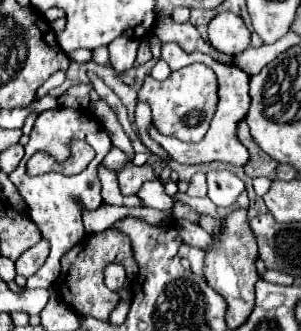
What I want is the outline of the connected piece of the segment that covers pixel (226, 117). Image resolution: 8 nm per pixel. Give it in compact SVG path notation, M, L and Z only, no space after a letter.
M169 42L169 44L163 44L161 48L161 58L169 64L171 70L181 70L183 66L189 66L193 62L203 62L205 66L209 66L215 74L217 74L217 82L219 82L219 104L217 104L217 112L211 120L211 128L209 132L205 134L205 138L197 144L183 144L179 140L173 140L173 138L167 138L163 134L157 132L157 128L151 124L149 126L149 136L179 164L209 164L209 162L223 162L223 164L233 164L233 166L243 166L247 160L249 160L249 152L245 150L245 146L237 140L235 136L235 130L237 130L237 124L245 118L247 114L247 108L249 108L249 76L239 70L237 66L233 64L219 64L217 60L213 60L211 56L207 54L187 54L181 50L179 44L175 42Z

